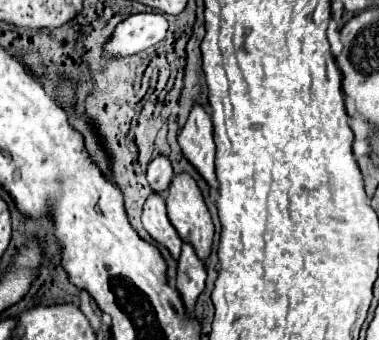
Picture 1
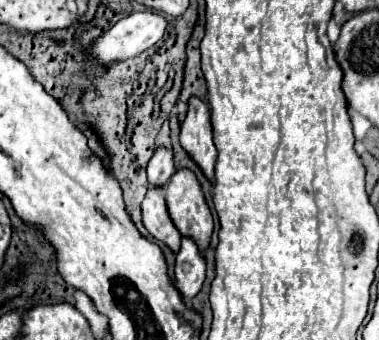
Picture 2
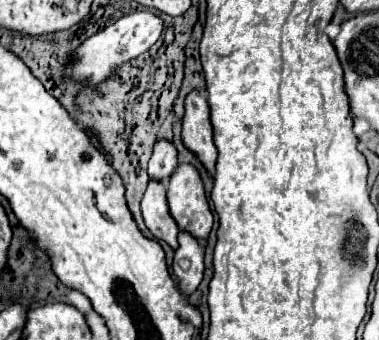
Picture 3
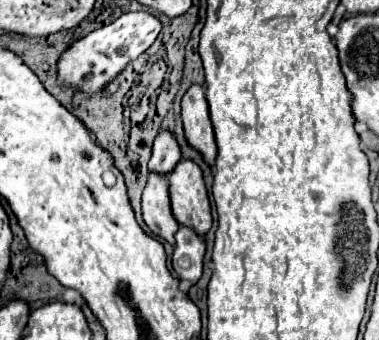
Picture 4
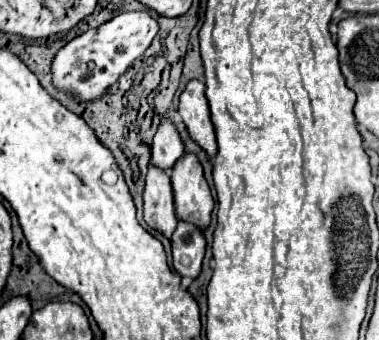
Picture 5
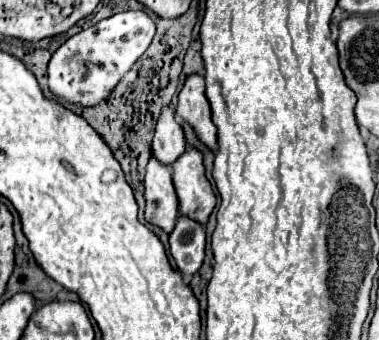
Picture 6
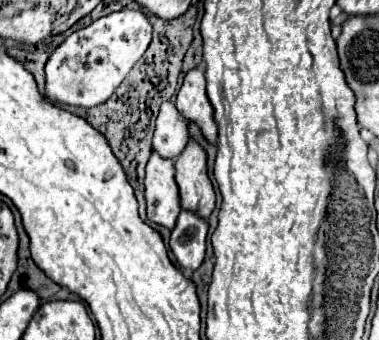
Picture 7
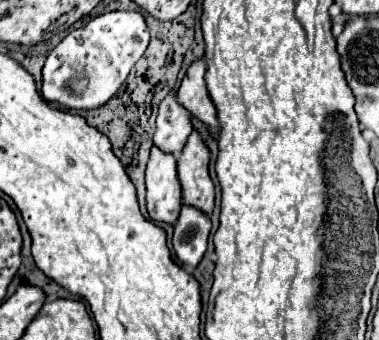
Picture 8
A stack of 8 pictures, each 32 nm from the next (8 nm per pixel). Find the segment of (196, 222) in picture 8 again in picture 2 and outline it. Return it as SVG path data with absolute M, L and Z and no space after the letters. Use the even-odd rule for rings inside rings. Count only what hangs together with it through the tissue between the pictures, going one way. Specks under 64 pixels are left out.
M182 238L182 248L176 256L176 282L174 284L188 304L202 290L204 278L206 278L206 264L198 246L192 240Z

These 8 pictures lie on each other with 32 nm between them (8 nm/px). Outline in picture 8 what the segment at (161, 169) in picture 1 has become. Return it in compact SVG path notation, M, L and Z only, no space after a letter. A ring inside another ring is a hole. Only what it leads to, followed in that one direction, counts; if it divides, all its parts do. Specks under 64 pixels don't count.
M176 94L166 96L160 104L160 112L156 118L154 146L160 148L162 152L174 152L178 156L190 132L192 132L190 114L178 104Z

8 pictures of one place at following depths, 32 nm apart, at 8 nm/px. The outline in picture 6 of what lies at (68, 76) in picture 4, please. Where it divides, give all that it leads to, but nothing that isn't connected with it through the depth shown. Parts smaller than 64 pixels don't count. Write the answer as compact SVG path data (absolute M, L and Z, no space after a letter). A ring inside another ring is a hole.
M120 12L114 14L96 26L74 34L66 40L52 56L48 64L48 82L50 90L74 104L94 106L104 100L120 78L132 68L132 64L146 52L156 34L156 24L146 12Z

